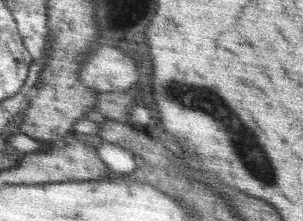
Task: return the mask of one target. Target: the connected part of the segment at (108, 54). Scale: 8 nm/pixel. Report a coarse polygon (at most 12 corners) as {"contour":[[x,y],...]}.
{"contour":[[102,44],[86,60],[82,83],[100,92],[127,91],[138,64]]}

